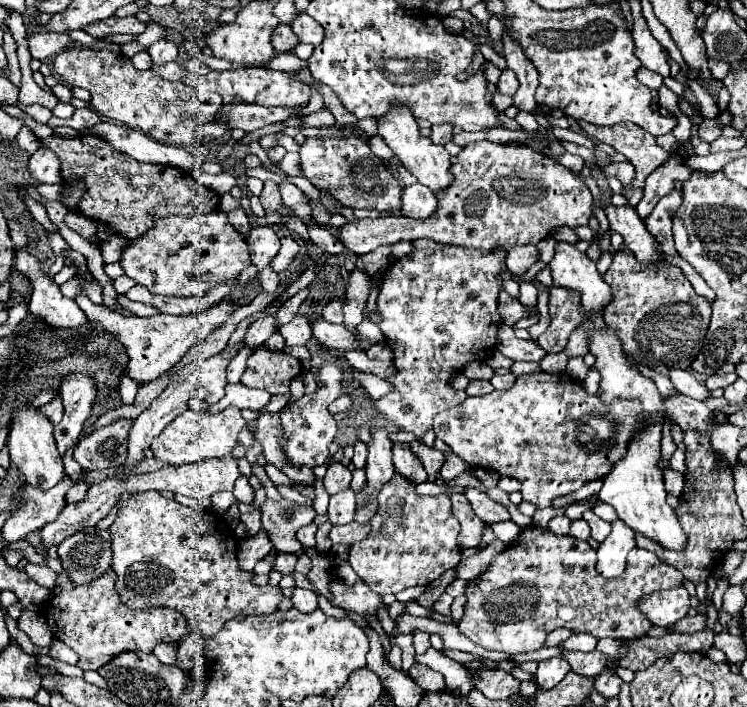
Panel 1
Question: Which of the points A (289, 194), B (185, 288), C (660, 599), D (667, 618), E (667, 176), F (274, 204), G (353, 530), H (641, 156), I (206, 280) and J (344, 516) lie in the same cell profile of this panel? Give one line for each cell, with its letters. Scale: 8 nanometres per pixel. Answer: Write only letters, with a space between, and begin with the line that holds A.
A
B I
C D
E
F
G
H
J

